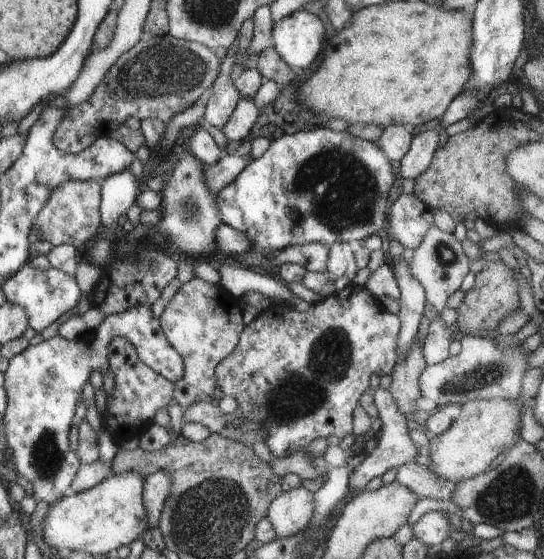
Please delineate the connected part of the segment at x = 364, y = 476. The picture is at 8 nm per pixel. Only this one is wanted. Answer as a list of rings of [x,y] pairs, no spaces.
[[[379,386],[374,393],[374,398],[379,410],[380,420],[382,420],[382,436],[374,450],[352,471],[349,480],[348,494],[353,493],[353,497],[364,491],[364,487],[373,477],[382,476],[392,467],[399,467],[406,463],[414,463],[418,456],[416,446],[412,439],[410,439],[410,435],[408,435],[412,427],[411,422],[408,421],[409,416],[405,415],[398,408],[398,405],[395,403],[394,397],[390,394],[389,390]]]

